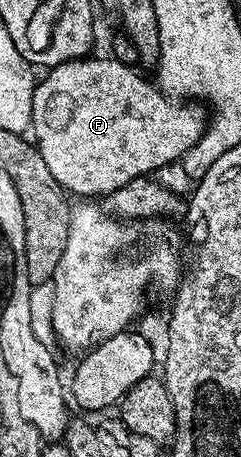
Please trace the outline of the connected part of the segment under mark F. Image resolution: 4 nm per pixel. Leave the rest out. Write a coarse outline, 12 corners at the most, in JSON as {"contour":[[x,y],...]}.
{"contour":[[112,57],[50,68],[30,130],[75,197],[178,163],[209,126]]}

